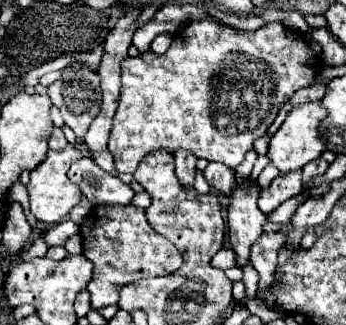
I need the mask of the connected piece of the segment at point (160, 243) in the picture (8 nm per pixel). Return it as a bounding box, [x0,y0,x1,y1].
[80,205,182,309]

